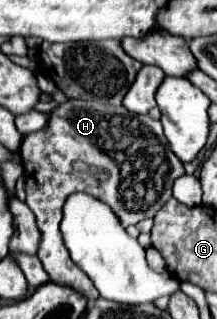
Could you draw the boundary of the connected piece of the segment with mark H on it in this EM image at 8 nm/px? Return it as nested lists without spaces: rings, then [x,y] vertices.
[[[69,100],[61,104],[51,114],[45,130],[23,138],[19,154],[25,170],[25,202],[41,230],[37,256],[51,282],[77,290],[89,302],[95,302],[99,294],[93,282],[71,262],[59,232],[65,198],[73,192],[87,192],[109,204],[121,224],[129,226],[153,218],[171,198],[173,180],[185,172],[183,162],[169,148],[159,120],[133,114],[123,106],[115,108],[91,100]]]

